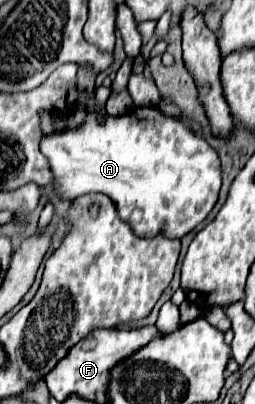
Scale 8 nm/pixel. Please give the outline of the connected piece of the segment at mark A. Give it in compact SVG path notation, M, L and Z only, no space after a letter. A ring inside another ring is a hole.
M144 107L144 109L136 109L136 113L126 113L126 115L120 115L120 117L106 117L104 123L98 123L96 115L94 113L88 113L86 117L86 123L78 129L68 129L68 131L62 131L62 133L56 133L56 135L50 135L50 137L42 137L42 143L40 143L40 149L42 153L46 155L46 159L50 161L50 167L52 167L52 173L54 173L54 183L56 183L56 189L60 193L60 197L64 199L76 199L80 195L86 195L86 193L102 193L102 195L108 195L120 215L122 221L130 223L132 221L132 213L134 211L142 211L140 215L140 221L138 223L130 223L132 231L138 235L138 237L156 237L160 231L164 231L166 237L170 239L182 239L186 233L190 233L196 225L200 225L208 213L212 211L212 207L216 205L218 201L218 193L220 193L220 187L222 187L222 171L220 171L220 159L216 155L216 151L210 147L206 140L198 134L192 133L184 123L180 123L178 119L172 119L172 117L166 117L162 115L156 107Z

